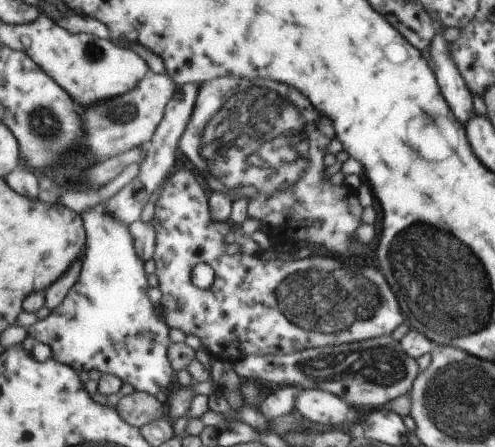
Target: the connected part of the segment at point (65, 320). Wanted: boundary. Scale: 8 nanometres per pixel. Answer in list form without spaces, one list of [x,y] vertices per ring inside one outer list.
[[[106,202],[90,212],[84,212],[82,216],[87,248],[80,282],[74,286],[62,306],[58,306],[48,317],[34,324],[29,329],[29,334],[37,341],[48,344],[56,360],[73,366],[79,373],[100,370],[102,373],[119,376],[138,391],[165,398],[176,378],[176,369],[169,357],[170,346],[174,343],[173,328],[150,300],[146,261],[138,254],[137,241],[131,226],[122,222],[118,216],[110,214]]]

